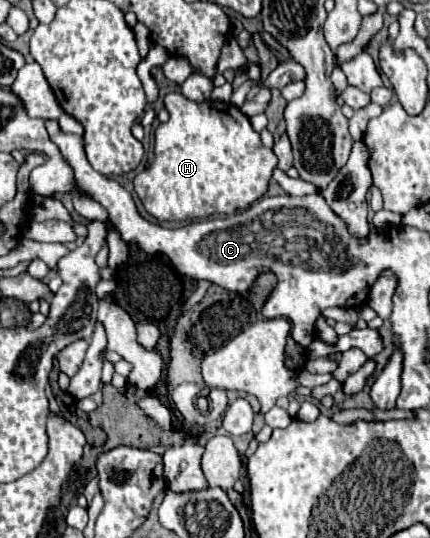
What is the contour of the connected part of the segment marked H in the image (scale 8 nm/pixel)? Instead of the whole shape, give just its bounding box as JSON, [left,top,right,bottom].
[134,93,276,222]

